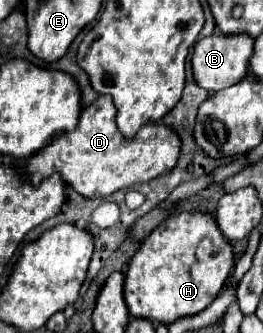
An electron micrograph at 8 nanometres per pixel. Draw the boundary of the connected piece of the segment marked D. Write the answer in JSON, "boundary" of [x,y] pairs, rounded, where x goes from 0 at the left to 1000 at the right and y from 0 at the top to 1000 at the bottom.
{"boundary":[[[376,285],[300,345],[285,393],[217,411],[202,429],[148,447],[95,489],[95,520],[125,556],[148,556],[163,532],[194,532],[209,514],[232,538],[270,556],[300,586],[331,598],[414,592],[452,568],[483,568],[521,550],[559,550],[605,532],[620,514],[665,502],[681,471],[681,411],[627,375],[567,369],[521,393],[513,411],[483,417],[437,375],[437,315],[422,291]]]}

